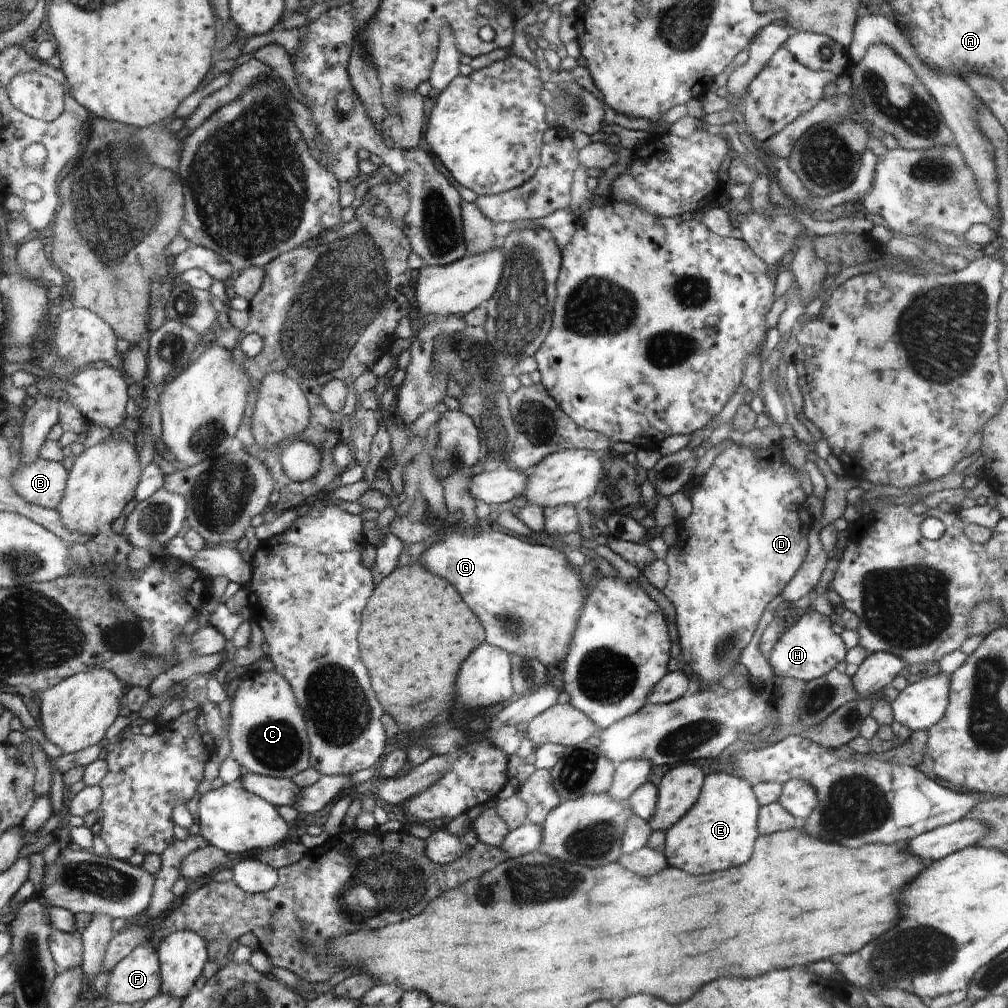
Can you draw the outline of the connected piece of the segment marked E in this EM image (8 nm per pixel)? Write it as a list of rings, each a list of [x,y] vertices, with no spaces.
[[[722,771],[708,774],[703,780],[700,796],[695,805],[665,832],[663,854],[668,864],[676,866],[688,874],[708,874],[708,872],[718,872],[718,870],[726,870],[730,866],[744,864],[752,856],[754,842],[759,835],[757,820],[761,806],[751,785],[740,776],[736,776],[736,774],[732,776],[732,774]]]

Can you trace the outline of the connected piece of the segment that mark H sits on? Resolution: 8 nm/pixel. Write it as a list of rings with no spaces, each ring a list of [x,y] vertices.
[[[815,610],[806,612],[797,622],[787,624],[768,658],[774,674],[808,682],[836,669],[836,665],[844,661],[847,649],[840,635],[832,631],[833,619]]]

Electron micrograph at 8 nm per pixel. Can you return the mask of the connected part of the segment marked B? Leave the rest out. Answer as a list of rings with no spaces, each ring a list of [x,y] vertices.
[[[38,457],[19,469],[14,467],[10,480],[25,501],[54,510],[63,500],[68,475],[62,463]]]

